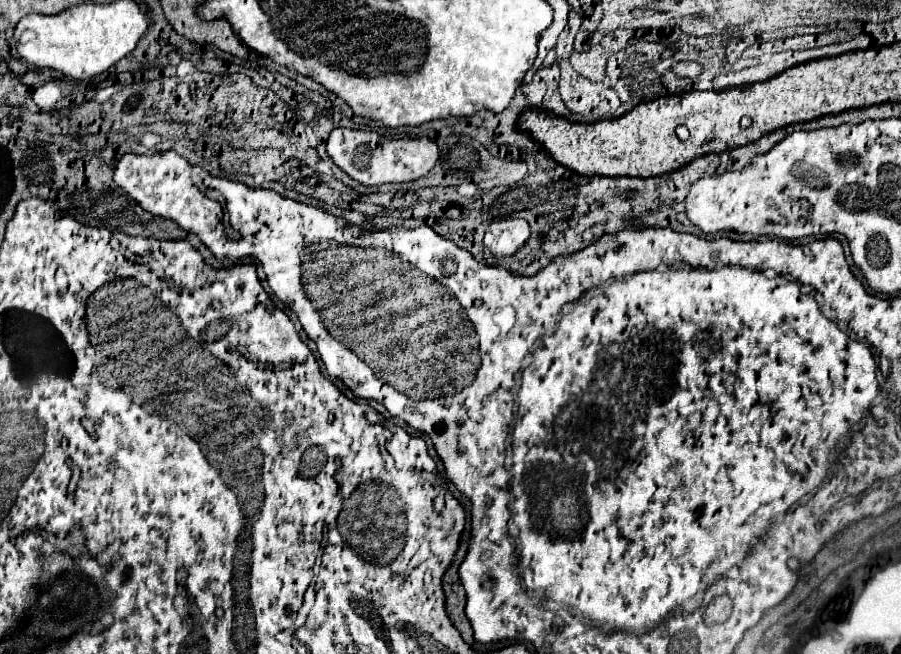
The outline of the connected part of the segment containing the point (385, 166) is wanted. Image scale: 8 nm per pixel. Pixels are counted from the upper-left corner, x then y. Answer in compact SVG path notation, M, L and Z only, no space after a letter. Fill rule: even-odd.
M335 128L327 140L327 154L343 172L347 172L353 180L365 186L417 180L429 174L429 170L439 160L439 148L429 138L385 140L377 132L353 130L353 128Z

